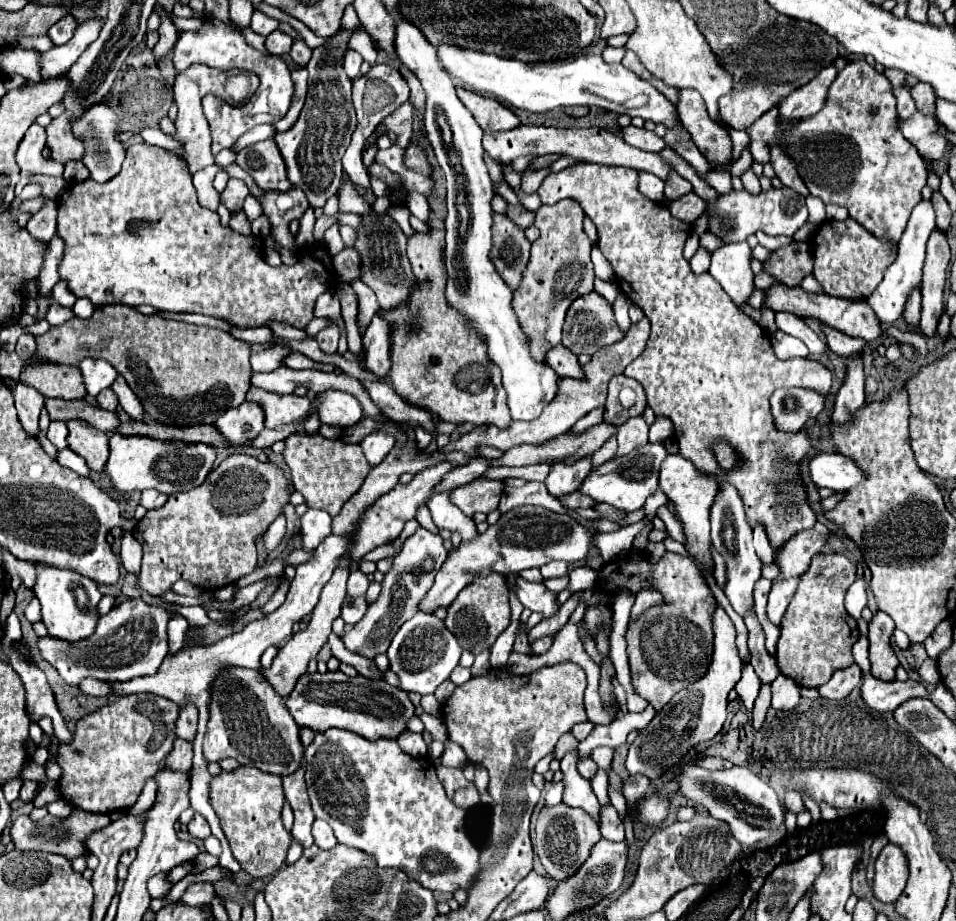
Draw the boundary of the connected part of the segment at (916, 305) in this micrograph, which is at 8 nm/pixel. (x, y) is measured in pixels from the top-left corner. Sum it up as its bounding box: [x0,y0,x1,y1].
[904,287,922,331]

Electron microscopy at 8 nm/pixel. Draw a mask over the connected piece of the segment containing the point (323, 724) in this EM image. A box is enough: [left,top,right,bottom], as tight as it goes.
[284,671,414,741]

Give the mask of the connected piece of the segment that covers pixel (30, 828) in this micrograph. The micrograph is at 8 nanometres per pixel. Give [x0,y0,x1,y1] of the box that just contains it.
[10,807,110,859]

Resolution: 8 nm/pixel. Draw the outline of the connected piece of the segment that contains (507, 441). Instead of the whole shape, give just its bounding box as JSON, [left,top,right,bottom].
[440,317,650,455]

